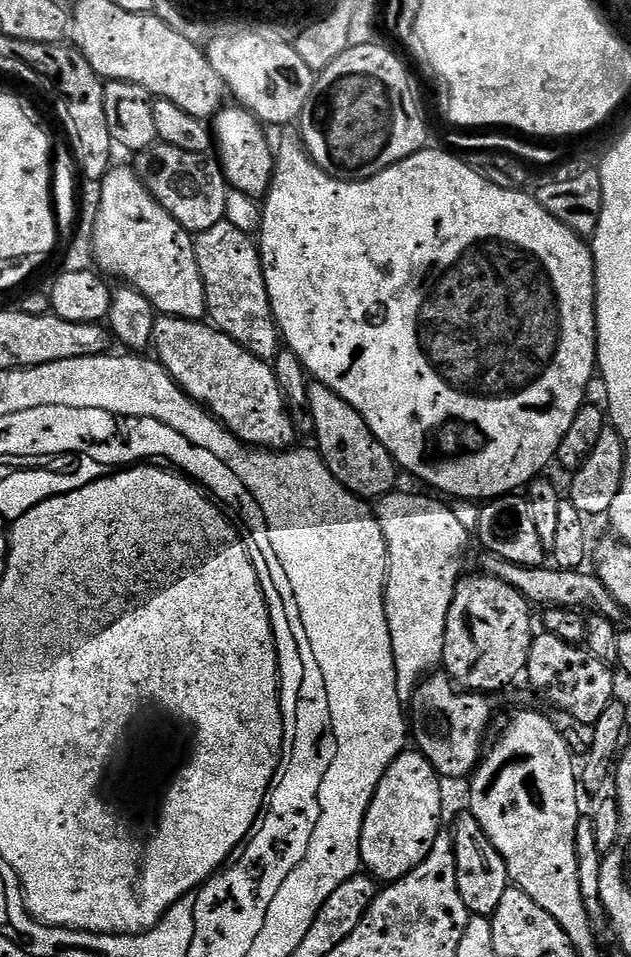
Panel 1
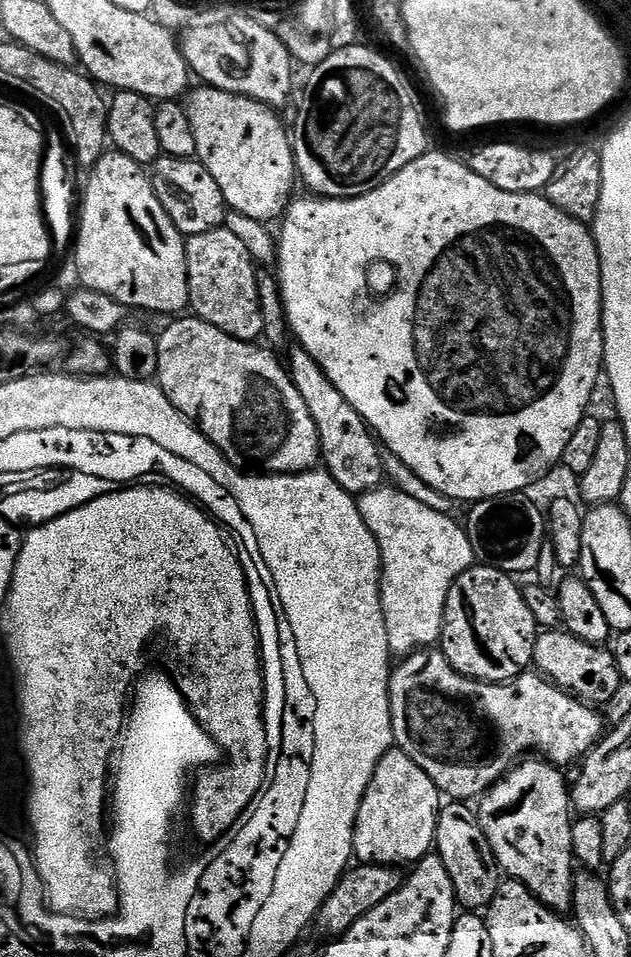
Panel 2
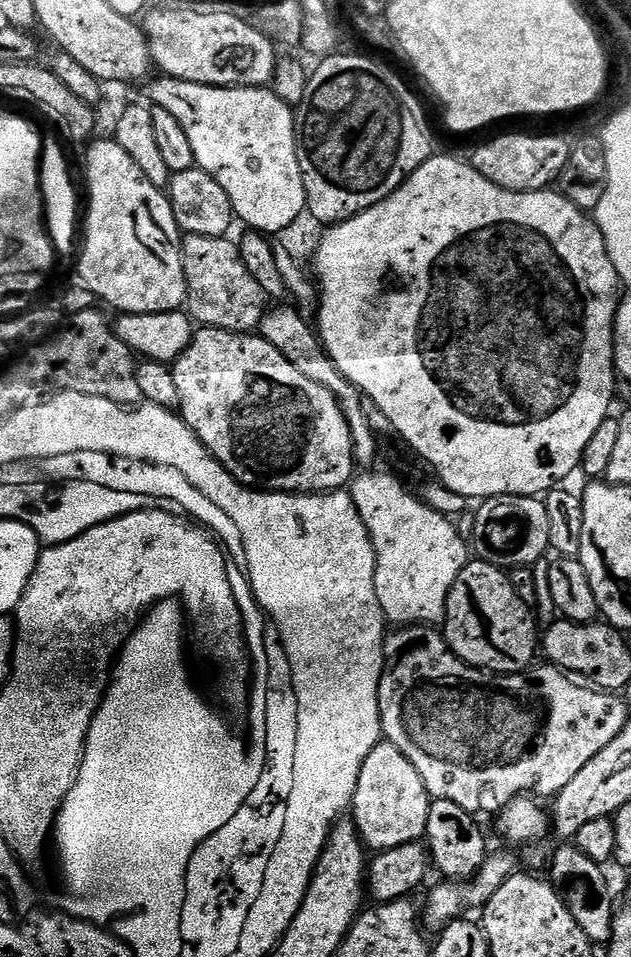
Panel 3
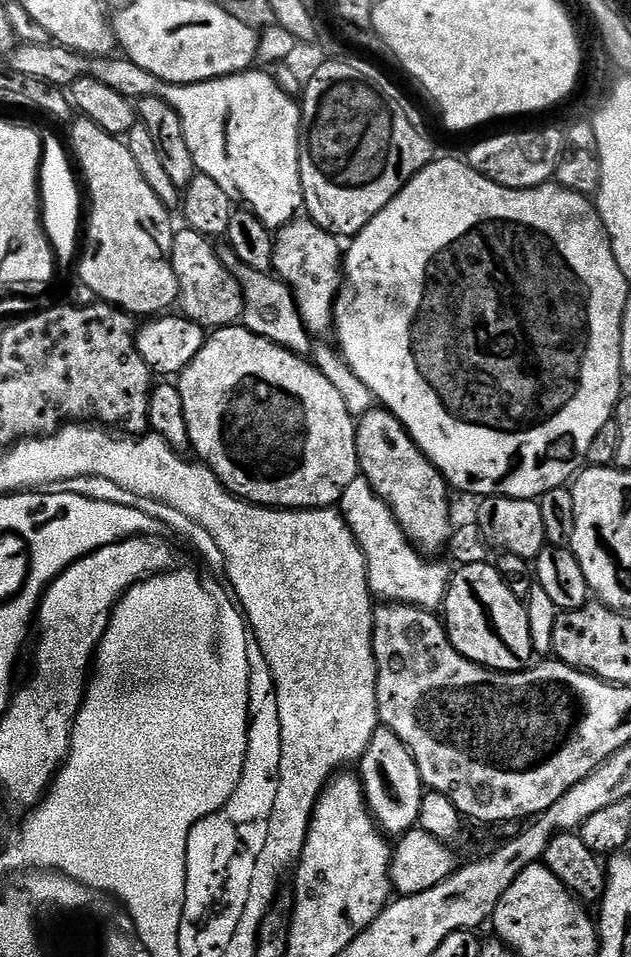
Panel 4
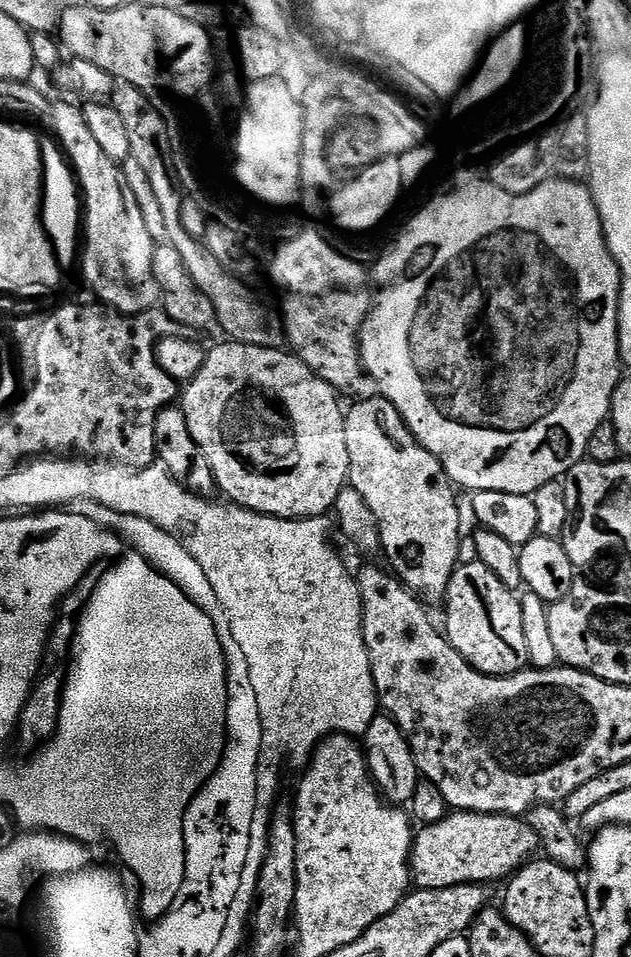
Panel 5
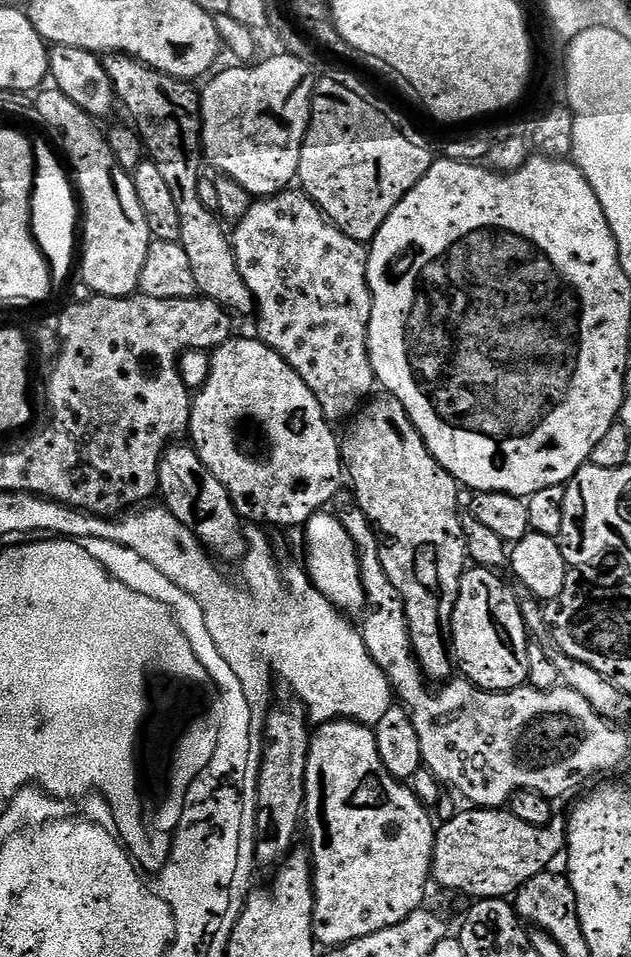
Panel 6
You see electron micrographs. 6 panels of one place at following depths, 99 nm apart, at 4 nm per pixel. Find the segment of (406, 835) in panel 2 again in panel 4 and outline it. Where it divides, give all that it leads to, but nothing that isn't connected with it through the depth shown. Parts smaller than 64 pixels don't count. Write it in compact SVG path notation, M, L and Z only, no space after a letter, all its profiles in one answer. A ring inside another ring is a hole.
M383 726L374 730L370 746L366 746L364 755L358 761L358 775L364 786L364 799L368 802L368 809L377 825L389 837L399 838L417 827L426 785L410 750L404 745L402 738L394 734L394 730Z

